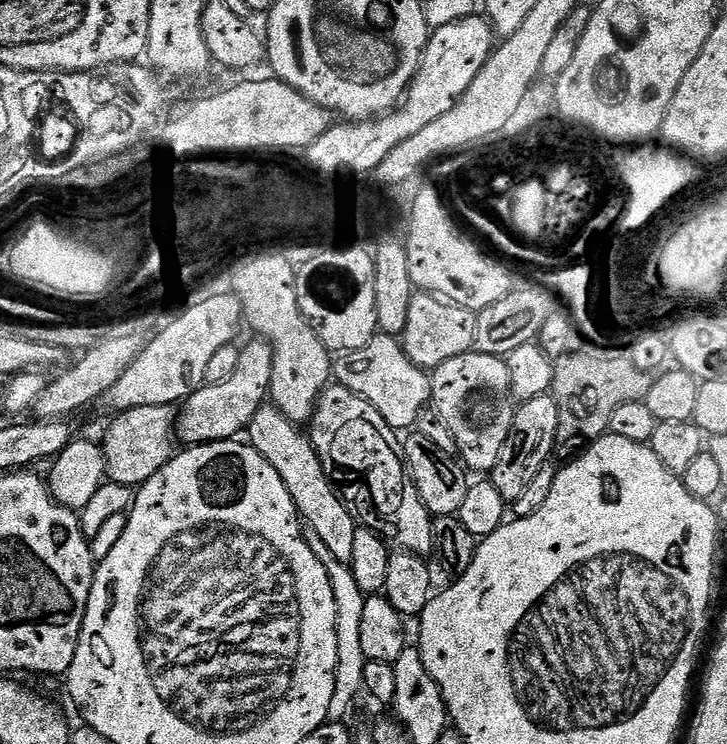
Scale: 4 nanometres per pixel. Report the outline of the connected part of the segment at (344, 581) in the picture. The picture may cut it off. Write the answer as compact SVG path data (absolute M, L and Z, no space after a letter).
M311 529L305 531L307 545L313 550L314 556L326 567L326 572L331 578L331 586L334 587L335 602L335 629L338 641L338 666L335 667L335 690L327 716L331 723L341 723L354 702L357 694L363 689L364 679L362 670L365 669L366 658L362 654L362 642L359 641L359 623L362 622L363 607L367 600L364 592L358 590L358 584L354 580L352 569L349 565L338 562L334 554L323 544L322 538Z

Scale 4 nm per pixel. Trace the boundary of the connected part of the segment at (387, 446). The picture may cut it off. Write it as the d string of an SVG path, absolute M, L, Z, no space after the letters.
M333 383L324 389L320 400L316 404L316 411L310 421L310 439L322 466L326 470L329 480L338 489L340 499L352 511L352 515L363 527L371 532L377 532L383 540L396 550L407 550L415 556L427 557L428 551L433 551L432 521L433 517L426 510L426 506L420 501L418 490L412 487L410 477L406 471L404 457L398 448L398 432L395 428L389 428L386 418L370 406L354 390Z

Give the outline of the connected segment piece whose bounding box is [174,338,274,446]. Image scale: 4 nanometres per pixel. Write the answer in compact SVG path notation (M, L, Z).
M252 338L248 345L243 345L240 348L238 370L234 370L234 374L230 374L230 378L226 378L226 382L205 383L204 387L198 389L194 394L190 394L187 400L179 405L174 429L175 439L179 443L181 440L181 445L191 446L193 444L209 444L210 442L231 440L239 437L247 429L249 422L254 418L254 414L258 414L258 410L265 407L266 401L269 399L273 366L274 358L272 357L271 344L259 338Z

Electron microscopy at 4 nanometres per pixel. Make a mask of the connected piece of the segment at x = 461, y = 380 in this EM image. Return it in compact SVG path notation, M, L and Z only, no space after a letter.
M473 350L458 358L450 358L450 362L442 362L442 366L438 366L431 373L431 377L432 404L442 422L450 426L450 434L454 434L456 450L465 469L473 473L480 472L476 474L491 473L492 467L498 462L498 454L502 454L502 446L506 446L506 438L516 417L517 405L512 395L512 370L507 359Z

